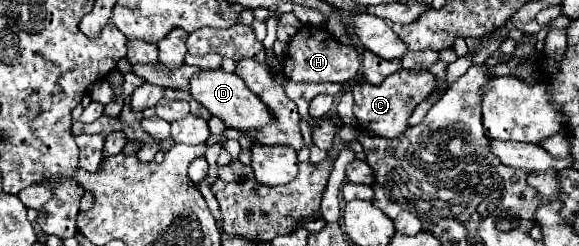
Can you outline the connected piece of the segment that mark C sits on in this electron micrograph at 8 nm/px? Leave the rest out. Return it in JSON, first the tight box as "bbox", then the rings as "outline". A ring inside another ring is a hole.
{"bbox":[351,69,435,139],"outline":[[[401,69],[399,73],[393,73],[381,85],[355,83],[351,87],[351,91],[355,97],[355,117],[359,121],[359,127],[371,135],[389,137],[389,139],[399,137],[407,129],[407,119],[413,113],[413,109],[423,99],[427,99],[433,89],[435,89],[435,81],[429,71],[413,73],[413,71],[405,71],[405,69]]]}

